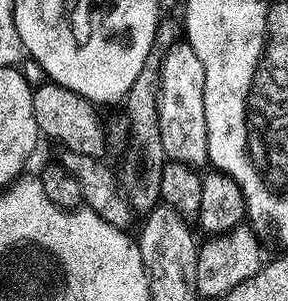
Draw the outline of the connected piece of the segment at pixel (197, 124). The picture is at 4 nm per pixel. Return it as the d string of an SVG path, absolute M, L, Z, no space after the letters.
M175 43L165 50L158 70L158 126L160 143L171 161L195 167L208 161L208 123L204 123L204 67L189 43Z

